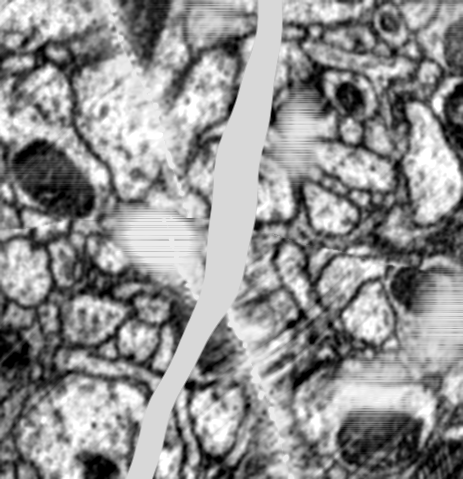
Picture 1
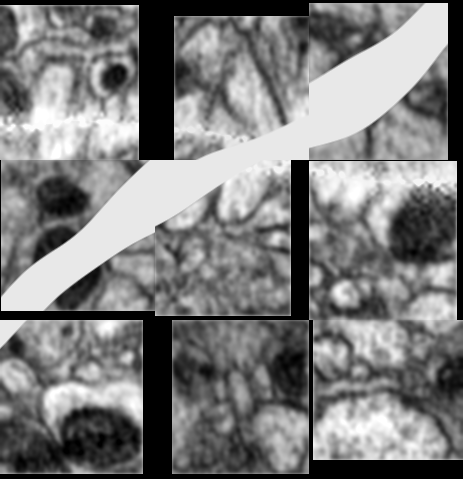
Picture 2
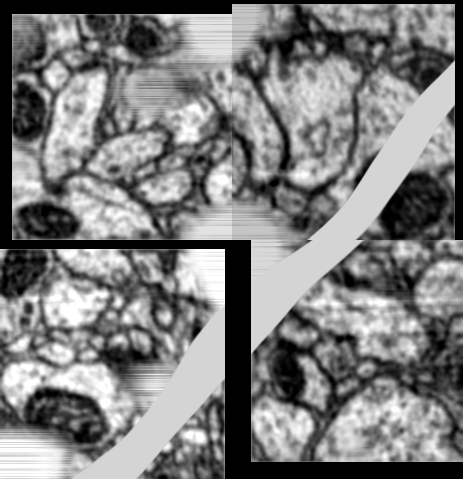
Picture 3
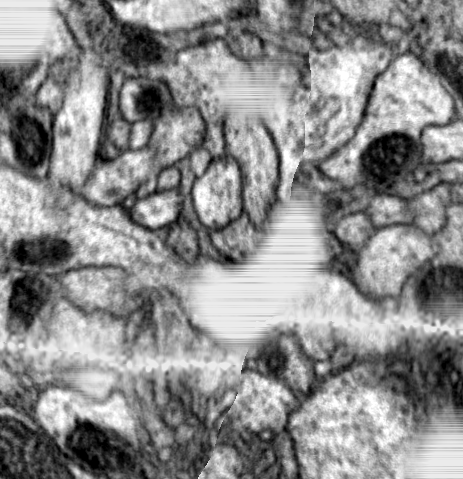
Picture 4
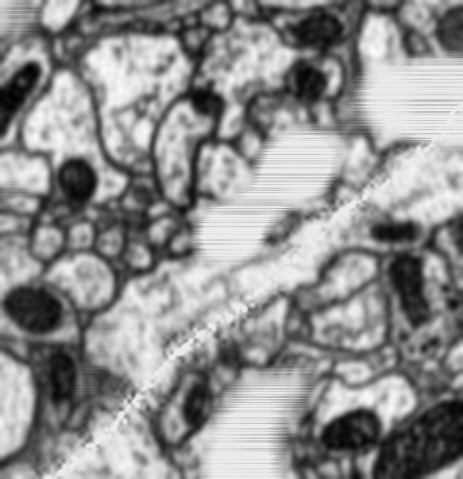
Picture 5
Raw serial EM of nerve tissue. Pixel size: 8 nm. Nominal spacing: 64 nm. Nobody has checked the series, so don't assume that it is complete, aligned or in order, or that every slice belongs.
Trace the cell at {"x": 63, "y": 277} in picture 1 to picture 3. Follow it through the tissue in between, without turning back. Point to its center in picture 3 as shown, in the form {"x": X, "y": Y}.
{"x": 411, "y": 256}

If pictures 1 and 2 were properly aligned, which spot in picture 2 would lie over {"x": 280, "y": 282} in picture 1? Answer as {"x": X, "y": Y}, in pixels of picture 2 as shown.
{"x": 197, "y": 273}

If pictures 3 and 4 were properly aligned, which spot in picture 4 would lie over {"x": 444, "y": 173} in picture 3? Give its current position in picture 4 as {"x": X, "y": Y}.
{"x": 425, "y": 131}

